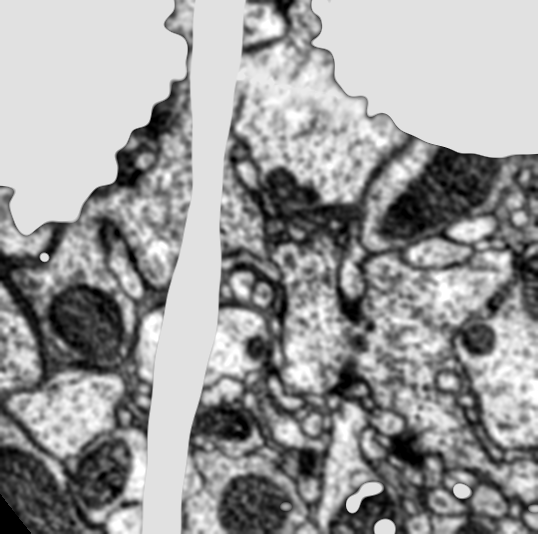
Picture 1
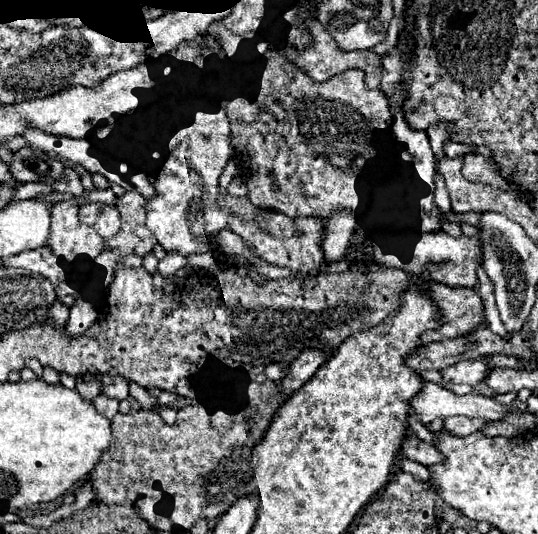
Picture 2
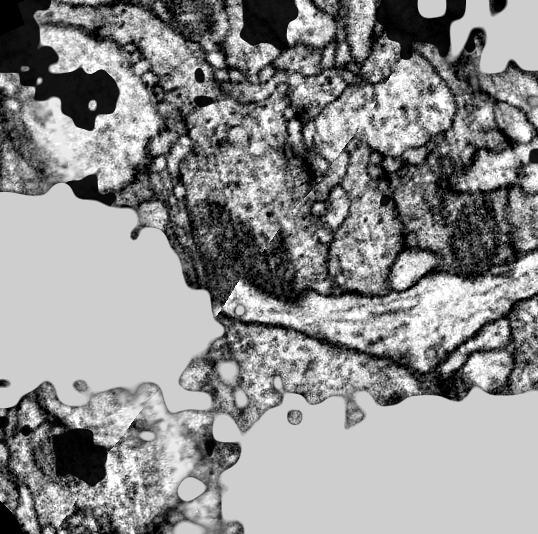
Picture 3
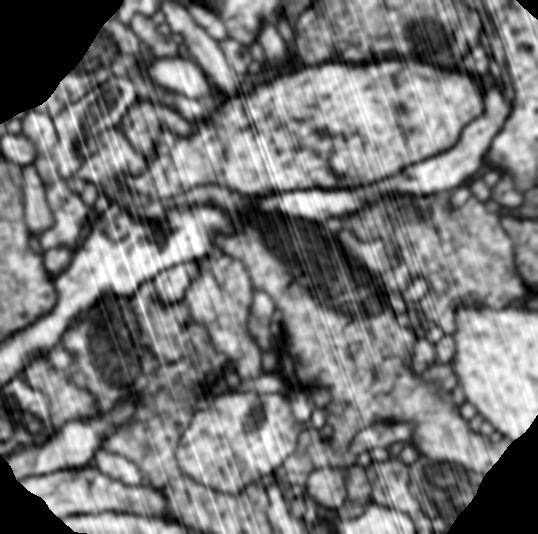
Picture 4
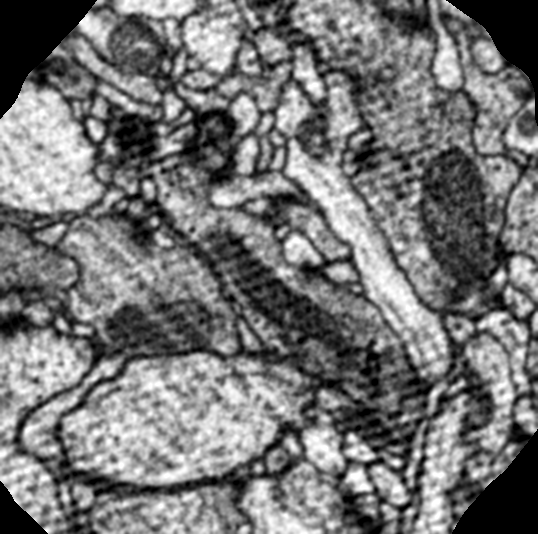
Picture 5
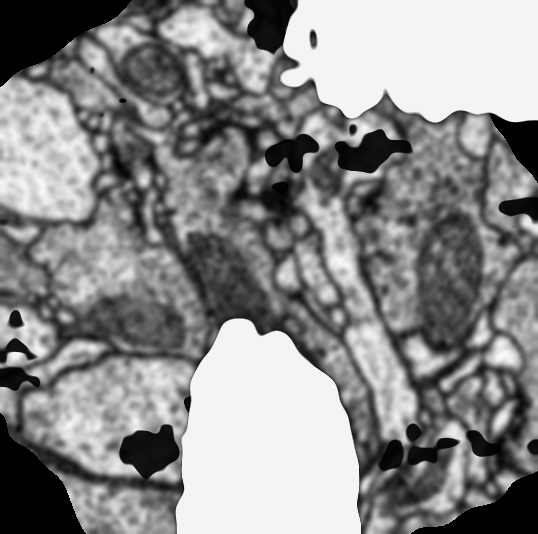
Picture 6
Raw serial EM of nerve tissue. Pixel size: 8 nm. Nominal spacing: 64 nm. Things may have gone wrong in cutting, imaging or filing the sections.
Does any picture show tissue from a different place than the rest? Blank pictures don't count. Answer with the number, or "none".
1

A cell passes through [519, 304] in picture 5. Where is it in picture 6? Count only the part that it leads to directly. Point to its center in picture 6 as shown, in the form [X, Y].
[493, 393]

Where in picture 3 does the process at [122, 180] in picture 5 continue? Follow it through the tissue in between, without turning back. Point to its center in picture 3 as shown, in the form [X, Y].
[177, 154]

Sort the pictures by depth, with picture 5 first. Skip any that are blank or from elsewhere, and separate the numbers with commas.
5, 6, 2, 4, 3

